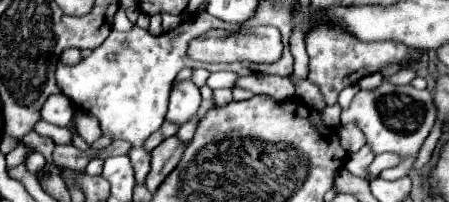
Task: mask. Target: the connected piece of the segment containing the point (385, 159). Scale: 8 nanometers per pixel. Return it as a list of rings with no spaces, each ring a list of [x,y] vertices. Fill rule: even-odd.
[[[390,152],[380,154],[380,156],[376,156],[376,160],[370,164],[370,174],[372,174],[372,176],[378,176],[380,170],[392,168],[392,166],[400,164],[400,160],[402,160],[402,158],[400,158],[398,154],[390,154]]]

